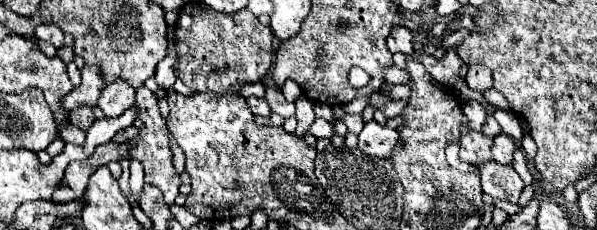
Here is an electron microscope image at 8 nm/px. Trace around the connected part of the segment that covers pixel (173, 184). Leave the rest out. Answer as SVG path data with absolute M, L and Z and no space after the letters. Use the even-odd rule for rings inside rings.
M143 85L137 89L137 117L143 121L143 129L139 131L139 137L133 139L133 147L131 147L131 159L137 159L143 169L145 169L145 183L151 183L151 185L157 185L161 191L163 191L163 197L165 197L165 203L167 205L173 205L175 203L175 197L179 195L179 185L181 185L181 179L179 179L179 173L173 169L173 163L171 163L171 147L169 147L169 139L167 139L167 127L165 127L165 121L159 113L159 107L157 107L157 97Z

